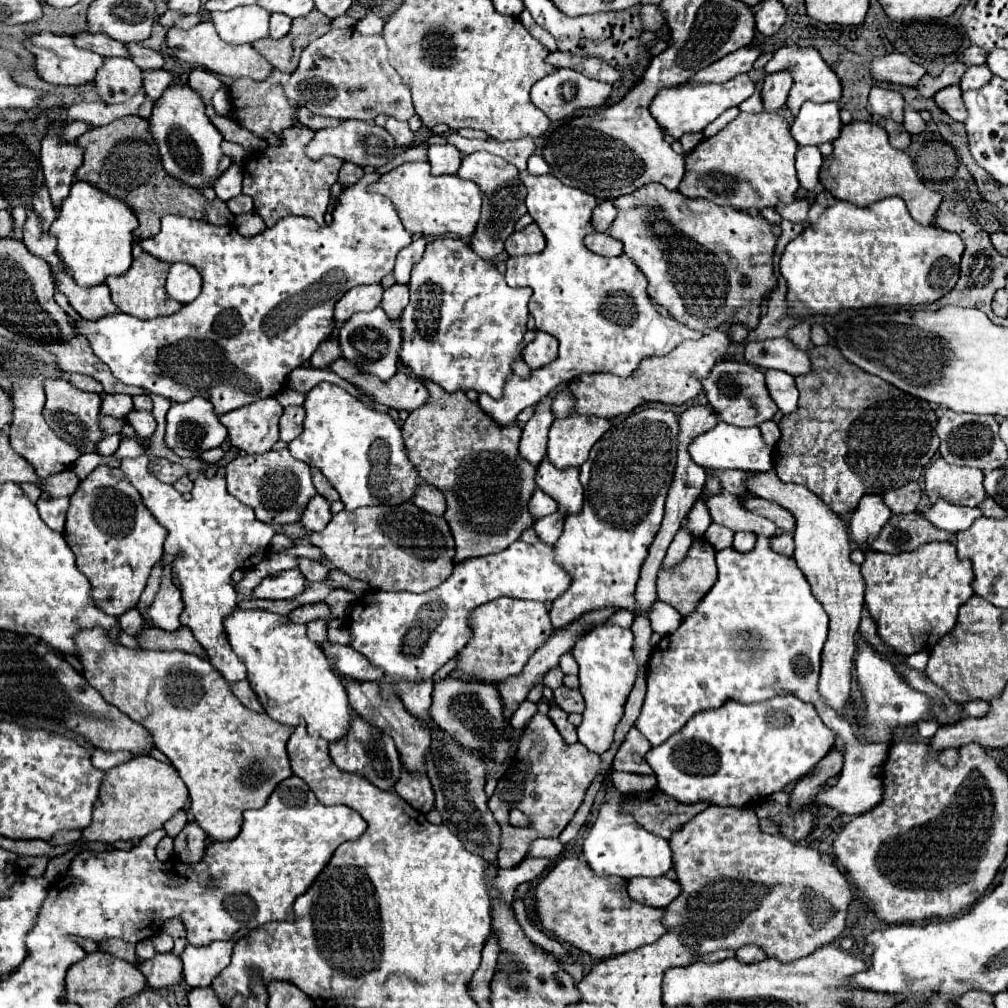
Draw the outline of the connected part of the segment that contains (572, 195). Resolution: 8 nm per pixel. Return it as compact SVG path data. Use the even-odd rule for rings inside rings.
M523 170L519 172L519 180L527 188L527 210L545 234L547 246L533 256L511 256L505 262L505 282L533 290L529 314L537 330L549 332L559 340L559 356L549 366L533 370L529 378L511 374L509 382L505 382L505 394L499 400L479 394L479 406L501 426L513 424L523 408L535 406L541 398L579 374L611 372L629 376L643 358L653 354L665 356L683 340L703 336L655 310L647 296L647 278L627 256L605 258L585 248L583 238L593 232L591 212L597 206L591 194L569 188L551 174L533 176Z

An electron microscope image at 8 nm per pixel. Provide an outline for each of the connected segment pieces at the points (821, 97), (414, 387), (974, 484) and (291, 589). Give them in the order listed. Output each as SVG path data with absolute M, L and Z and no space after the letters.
M781 46L775 56L767 62L765 72L773 74L773 72L781 72L787 70L793 76L793 88L789 90L789 98L787 98L787 108L791 110L793 116L797 116L797 110L801 108L803 102L811 100L811 102L839 102L841 100L841 80L837 78L837 74L827 66L827 62L821 58L821 54L815 48L799 48L799 46Z
M337 358L337 362L333 362L329 370L333 370L337 376L347 380L355 388L365 390L365 394L371 394L375 402L395 410L411 412L423 406L429 398L429 392L425 386L421 386L421 382L415 382L401 372L389 378L389 382L381 382L379 378L373 378L371 374L357 374L357 370L353 370L353 366L345 362L345 358Z
M937 458L927 468L927 494L933 502L943 498L951 504L979 506L985 500L983 472L969 466L953 466Z
M299 568L283 570L279 574L267 576L255 590L255 598L267 598L267 600L287 600L295 598L305 590L305 576Z

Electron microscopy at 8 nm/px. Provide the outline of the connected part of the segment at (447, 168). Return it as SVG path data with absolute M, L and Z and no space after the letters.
M429 146L429 164L431 164L431 174L441 176L441 174L457 174L461 166L461 152L451 146Z

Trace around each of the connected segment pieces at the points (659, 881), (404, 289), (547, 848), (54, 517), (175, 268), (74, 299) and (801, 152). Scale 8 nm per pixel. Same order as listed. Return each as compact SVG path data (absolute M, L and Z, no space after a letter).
M657 876L657 878L633 878L629 880L629 896L641 904L649 904L655 908L665 908L669 906L677 896L681 888L675 880L667 876Z
M393 284L383 292L381 308L387 312L391 320L399 318L403 308L409 304L409 286L407 284Z
M537 838L531 844L531 850L527 852L527 856L547 856L547 858L559 858L563 852L563 844L559 842L559 838Z
M57 498L57 500L39 500L37 502L39 514L43 518L43 522L55 530L55 532L63 532L65 526L65 512L69 508L69 498Z
M183 262L171 264L169 276L167 276L167 294L173 300L181 304L193 302L199 296L201 286L203 286L203 280L195 266L183 264Z
M59 270L55 274L55 288L67 296L69 304L79 312L79 316L95 320L103 318L107 314L117 312L117 306L111 300L107 284L97 284L93 288L83 288L77 282L73 282L73 276L67 274L67 270Z
M801 146L795 156L797 178L805 190L813 190L819 182L819 168L823 164L823 156L815 146Z

